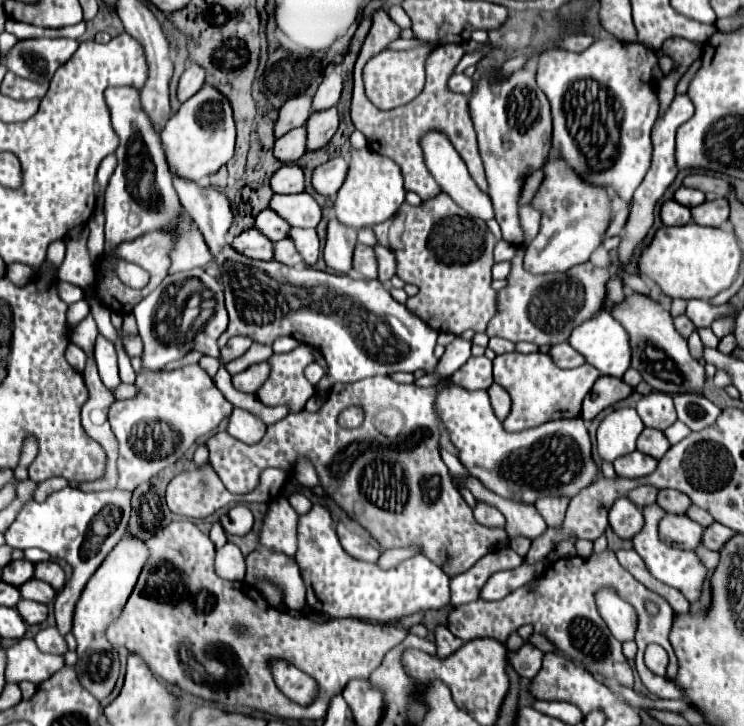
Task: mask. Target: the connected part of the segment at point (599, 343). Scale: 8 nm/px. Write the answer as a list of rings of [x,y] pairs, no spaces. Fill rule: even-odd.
[[[605,307],[601,311],[599,317],[591,319],[591,321],[585,321],[583,325],[579,325],[577,329],[573,329],[571,337],[569,337],[569,345],[579,351],[585,361],[589,365],[593,365],[595,369],[599,369],[603,375],[611,375],[611,377],[623,377],[623,373],[629,369],[629,363],[631,363],[631,349],[629,349],[629,339],[627,339],[627,333],[623,331],[623,327],[611,319],[609,315],[609,309]]]

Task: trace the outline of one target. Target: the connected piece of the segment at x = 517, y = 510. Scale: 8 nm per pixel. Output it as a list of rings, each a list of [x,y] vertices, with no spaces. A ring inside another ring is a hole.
[[[465,477],[465,487],[473,493],[473,497],[481,503],[487,503],[491,507],[497,507],[505,519],[505,531],[509,535],[509,539],[515,537],[529,537],[529,539],[537,539],[537,535],[541,537],[547,529],[543,517],[535,511],[533,505],[523,505],[523,503],[513,503],[507,501],[503,497],[497,497],[495,493],[491,493],[489,489],[485,489],[475,477]]]

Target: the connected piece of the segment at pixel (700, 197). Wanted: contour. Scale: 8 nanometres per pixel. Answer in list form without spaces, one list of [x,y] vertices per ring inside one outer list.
[[[679,187],[677,191],[675,191],[675,197],[673,197],[677,203],[681,203],[681,205],[685,205],[685,207],[695,207],[695,205],[699,205],[699,203],[703,203],[705,201],[705,195],[699,191],[699,189],[689,189],[689,187]]]

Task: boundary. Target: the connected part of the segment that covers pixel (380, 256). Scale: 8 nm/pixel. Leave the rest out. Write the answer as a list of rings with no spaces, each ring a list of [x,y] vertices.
[[[375,245],[373,247],[375,257],[377,257],[377,269],[379,269],[379,281],[389,285],[389,279],[395,275],[395,257],[391,255],[389,247]]]

